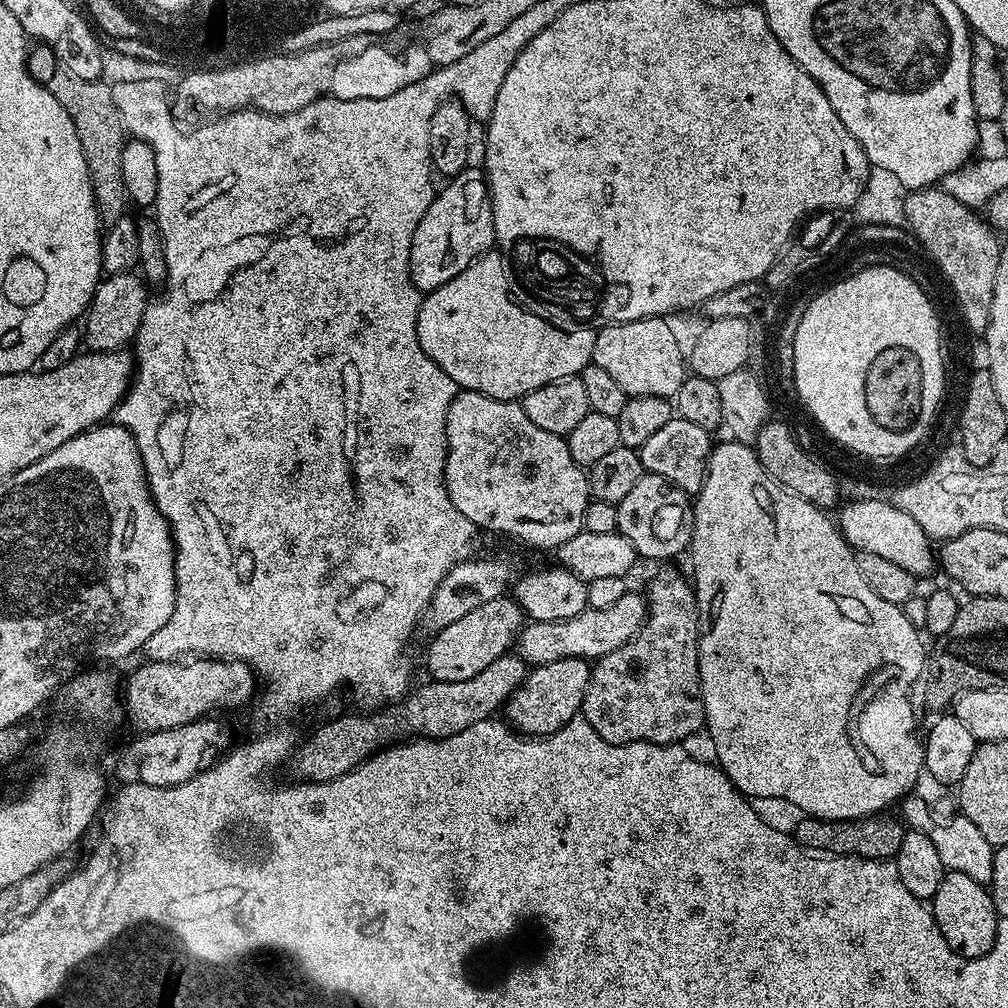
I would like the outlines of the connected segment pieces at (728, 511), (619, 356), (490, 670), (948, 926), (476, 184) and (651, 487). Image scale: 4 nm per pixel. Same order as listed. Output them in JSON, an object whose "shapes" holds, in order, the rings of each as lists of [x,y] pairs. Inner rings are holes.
{"shapes":[[[[731,442],[731,443],[732,443],[732,444],[720,444],[720,443],[717,443],[717,444],[716,444],[716,445],[715,445],[715,447],[713,447],[713,449],[712,449],[712,451],[711,451],[711,453],[710,453],[710,457],[709,457],[709,459],[708,459],[708,474],[707,474],[707,476],[705,476],[705,478],[704,478],[704,489],[702,489],[702,491],[700,491],[700,492],[698,492],[698,493],[695,493],[695,496],[694,496],[694,500],[696,500],[696,509],[694,509],[694,510],[693,510],[693,512],[692,512],[692,509],[691,509],[691,512],[690,512],[690,532],[691,532],[691,528],[692,528],[692,564],[693,564],[693,566],[694,566],[694,567],[696,567],[696,580],[695,580],[695,579],[694,579],[694,591],[695,591],[695,594],[696,594],[696,611],[697,611],[697,613],[698,613],[698,615],[699,615],[699,618],[700,618],[700,639],[699,639],[699,640],[697,640],[697,641],[696,641],[696,645],[697,645],[697,646],[698,646],[698,662],[697,662],[697,663],[696,663],[696,665],[697,665],[697,666],[698,666],[698,667],[700,667],[700,697],[701,697],[701,698],[702,698],[702,702],[703,702],[703,703],[704,703],[704,723],[705,723],[705,725],[706,725],[706,733],[707,733],[707,732],[708,732],[708,736],[709,736],[709,738],[710,738],[710,739],[712,739],[712,748],[713,748],[713,750],[714,750],[714,751],[716,751],[716,760],[717,760],[717,761],[716,761],[716,760],[715,760],[715,763],[716,763],[716,764],[717,764],[717,765],[719,765],[719,767],[720,767],[720,768],[721,768],[721,769],[722,769],[722,771],[723,771],[723,773],[724,773],[724,775],[725,775],[725,776],[727,776],[727,777],[728,777],[728,779],[729,779],[729,780],[731,780],[731,781],[732,781],[732,787],[733,787],[733,788],[735,788],[735,789],[736,789],[736,791],[737,791],[737,792],[739,792],[739,793],[741,793],[741,794],[743,794],[743,795],[744,795],[744,796],[745,796],[745,797],[748,797],[748,796],[761,796],[761,798],[762,798],[762,799],[764,799],[764,800],[785,800],[785,802],[786,802],[786,803],[788,803],[788,804],[793,804],[793,806],[794,806],[794,807],[796,807],[796,808],[801,808],[801,809],[800,809],[800,810],[799,810],[799,811],[800,811],[800,812],[801,812],[801,813],[804,813],[804,814],[807,814],[807,815],[809,815],[809,816],[818,816],[818,817],[821,817],[821,818],[823,818],[823,819],[826,819],[826,820],[858,820],[858,819],[861,819],[861,818],[863,818],[863,817],[865,817],[865,816],[870,816],[870,815],[873,815],[873,814],[876,814],[876,813],[879,813],[879,812],[880,812],[880,811],[881,811],[881,809],[883,809],[883,808],[880,808],[880,807],[882,807],[882,806],[883,806],[883,804],[890,804],[890,803],[892,803],[892,802],[893,802],[893,801],[894,801],[894,800],[896,800],[896,799],[897,799],[897,800],[896,800],[896,801],[899,801],[899,800],[900,800],[900,799],[901,799],[901,797],[903,797],[903,796],[904,796],[904,795],[905,795],[905,794],[908,794],[908,793],[911,793],[911,792],[912,792],[912,791],[913,791],[913,788],[912,788],[912,783],[914,783],[914,782],[915,782],[915,780],[916,780],[916,779],[918,779],[918,778],[919,778],[919,776],[920,776],[920,772],[921,772],[921,776],[922,776],[922,765],[923,765],[923,763],[924,763],[924,754],[923,754],[923,751],[922,751],[922,744],[921,744],[921,741],[920,741],[920,740],[919,740],[919,739],[918,739],[918,740],[917,740],[917,741],[916,741],[916,736],[915,736],[915,734],[914,734],[914,733],[912,733],[912,727],[914,727],[914,726],[915,726],[915,724],[916,724],[916,720],[915,720],[915,718],[914,718],[914,717],[912,717],[912,700],[911,700],[911,698],[910,698],[910,697],[908,697],[908,695],[910,695],[910,694],[911,694],[911,692],[912,692],[912,683],[914,683],[914,682],[915,682],[915,680],[916,680],[916,675],[918,675],[918,674],[919,674],[919,672],[920,672],[920,675],[921,675],[921,672],[922,672],[922,669],[923,669],[923,668],[924,668],[924,667],[925,667],[925,664],[926,664],[926,644],[925,644],[925,648],[924,648],[924,644],[923,644],[923,642],[922,642],[922,641],[920,641],[920,635],[921,635],[921,633],[920,633],[920,632],[919,632],[919,631],[918,631],[918,629],[916,629],[916,628],[915,628],[915,626],[913,626],[913,625],[912,625],[912,623],[911,623],[911,622],[910,622],[910,618],[906,618],[906,614],[905,614],[905,613],[904,613],[904,611],[902,611],[902,608],[901,608],[901,605],[898,605],[898,604],[891,604],[891,603],[890,603],[890,602],[886,602],[886,598],[878,598],[878,594],[874,594],[874,590],[870,590],[870,586],[869,586],[869,585],[868,585],[868,584],[867,584],[867,586],[858,586],[858,588],[852,588],[852,590],[850,590],[850,592],[864,592],[864,604],[844,604],[844,606],[842,606],[842,608],[844,608],[844,610],[838,610],[838,606],[840,606],[840,604],[836,604],[836,610],[834,610],[834,602],[830,602],[830,600],[828,600],[828,604],[818,604],[818,606],[820,606],[820,608],[816,608],[816,604],[814,604],[814,602],[816,602],[816,590],[824,590],[824,588],[828,588],[828,590],[830,590],[830,592],[832,592],[832,588],[830,588],[830,584],[832,584],[832,580],[830,580],[830,582],[824,582],[824,580],[828,580],[828,578],[822,578],[822,574],[840,574],[840,576],[844,576],[844,578],[850,578],[850,576],[856,576],[856,574],[858,574],[858,568],[854,568],[854,566],[858,566],[858,562],[857,562],[857,561],[856,561],[856,560],[850,560],[850,553],[851,553],[851,552],[846,552],[846,546],[842,546],[842,541],[843,541],[843,540],[845,540],[845,539],[844,539],[844,534],[843,534],[843,532],[841,532],[841,531],[840,531],[840,529],[839,529],[839,527],[837,527],[837,525],[836,525],[836,524],[835,524],[835,523],[834,523],[834,520],[833,520],[833,517],[832,517],[832,520],[831,520],[831,518],[830,518],[830,517],[828,517],[828,516],[831,516],[831,515],[829,515],[829,513],[828,513],[828,512],[827,512],[827,511],[825,511],[825,509],[822,509],[822,508],[818,508],[818,507],[816,507],[816,505],[814,505],[814,504],[812,504],[812,503],[810,503],[810,501],[808,501],[808,500],[803,500],[803,498],[802,498],[802,497],[800,497],[800,496],[796,496],[796,495],[794,495],[794,493],[793,493],[793,492],[790,492],[790,491],[788,491],[788,489],[786,489],[786,488],[783,488],[783,487],[782,487],[782,486],[781,486],[781,485],[780,485],[780,484],[779,484],[779,482],[777,482],[777,481],[776,481],[776,480],[773,480],[773,479],[772,479],[772,475],[770,475],[770,474],[769,474],[769,473],[768,473],[768,471],[766,471],[766,470],[765,470],[765,468],[764,468],[764,467],[763,467],[763,466],[762,466],[762,462],[761,462],[761,461],[760,461],[760,459],[758,459],[758,457],[757,457],[757,456],[756,456],[756,453],[755,453],[755,451],[753,451],[753,449],[752,449],[752,448],[751,448],[751,447],[749,447],[749,445],[747,445],[747,444],[741,444],[741,443],[739,443],[739,442]],[[796,548],[800,548],[800,556],[802,556],[802,558],[800,558],[800,560],[802,560],[802,564],[798,564],[798,562],[796,562],[796,558],[794,558],[794,556],[798,556],[798,552],[796,552]]],[[[659,316],[648,320],[627,320],[625,324],[605,323],[604,329],[601,327],[596,334],[592,363],[608,371],[629,398],[675,397],[686,379],[686,356],[680,353],[680,344],[668,323]]],[[[505,654],[499,656],[486,670],[478,670],[474,678],[466,678],[466,682],[426,682],[425,690],[420,695],[412,697],[404,708],[402,727],[415,730],[424,727],[424,731],[431,733],[431,737],[441,734],[467,733],[466,724],[475,724],[489,719],[493,714],[505,707],[513,689],[519,687],[526,675],[525,661],[519,655]],[[424,705],[424,708],[422,708]]],[[[945,871],[942,886],[938,886],[932,895],[930,907],[938,930],[942,930],[942,938],[946,938],[950,950],[959,956],[965,956],[968,960],[978,958],[994,946],[998,913],[991,891],[985,885],[974,882],[974,878],[966,878],[966,874],[961,872]]],[[[469,166],[451,177],[445,183],[448,185],[429,199],[426,214],[420,216],[418,226],[412,231],[406,274],[421,294],[450,282],[450,278],[462,274],[472,260],[493,247],[492,202],[488,195],[488,181],[485,173],[476,168]]],[[[645,474],[638,482],[634,482],[634,487],[630,489],[630,494],[622,498],[622,502],[616,505],[616,531],[624,536],[636,548],[639,557],[648,560],[660,560],[663,556],[668,556],[672,552],[672,543],[680,536],[680,531],[686,528],[686,508],[684,512],[684,500],[686,494],[680,488],[674,487],[669,480],[663,480],[660,476]]]]}

